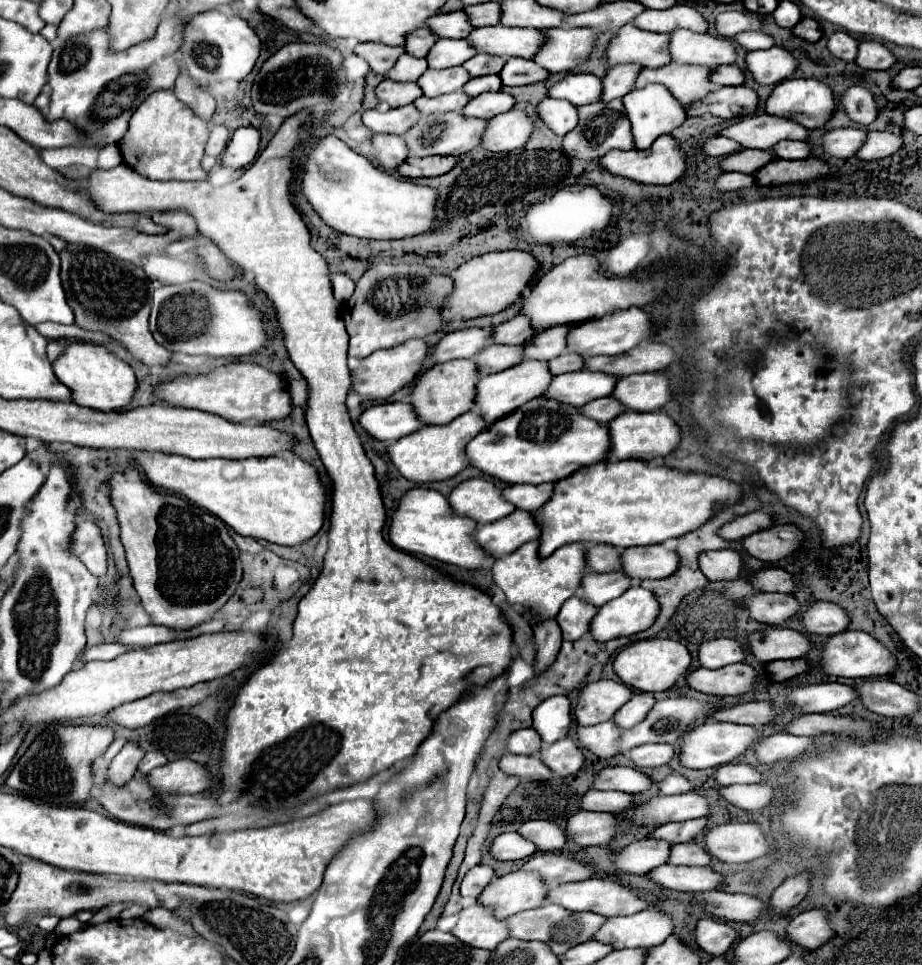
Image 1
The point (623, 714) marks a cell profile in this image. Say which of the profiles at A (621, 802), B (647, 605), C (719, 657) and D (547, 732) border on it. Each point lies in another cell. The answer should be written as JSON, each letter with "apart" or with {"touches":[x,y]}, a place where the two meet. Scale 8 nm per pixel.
{"A":"apart","B":"apart","C":"apart","D":"apart"}

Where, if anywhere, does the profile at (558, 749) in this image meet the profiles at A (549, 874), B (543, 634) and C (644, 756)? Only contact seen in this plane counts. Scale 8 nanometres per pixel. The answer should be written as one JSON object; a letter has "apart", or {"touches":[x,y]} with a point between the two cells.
{"A":"apart","B":"apart","C":"apart"}

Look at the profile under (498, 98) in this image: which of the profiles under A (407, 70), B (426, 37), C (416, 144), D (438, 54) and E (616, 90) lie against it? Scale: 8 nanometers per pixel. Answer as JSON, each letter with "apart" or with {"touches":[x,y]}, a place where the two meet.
{"A":"apart","B":"apart","C":{"touches":[474,117]},"D":"apart","E":"apart"}

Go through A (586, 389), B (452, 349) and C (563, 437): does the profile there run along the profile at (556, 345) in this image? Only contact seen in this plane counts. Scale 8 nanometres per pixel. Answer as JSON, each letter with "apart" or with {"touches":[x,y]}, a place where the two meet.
{"A":"apart","B":"apart","C":"apart"}

